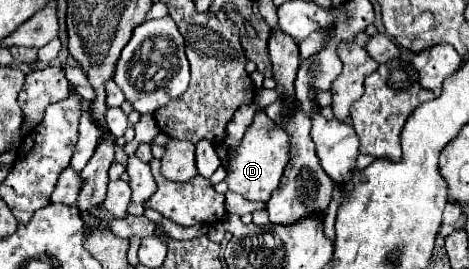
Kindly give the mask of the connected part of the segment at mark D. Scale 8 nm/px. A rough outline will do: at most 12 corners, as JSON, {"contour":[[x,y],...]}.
{"contour":[[261,110],[227,166],[227,186],[267,202],[289,136]]}

